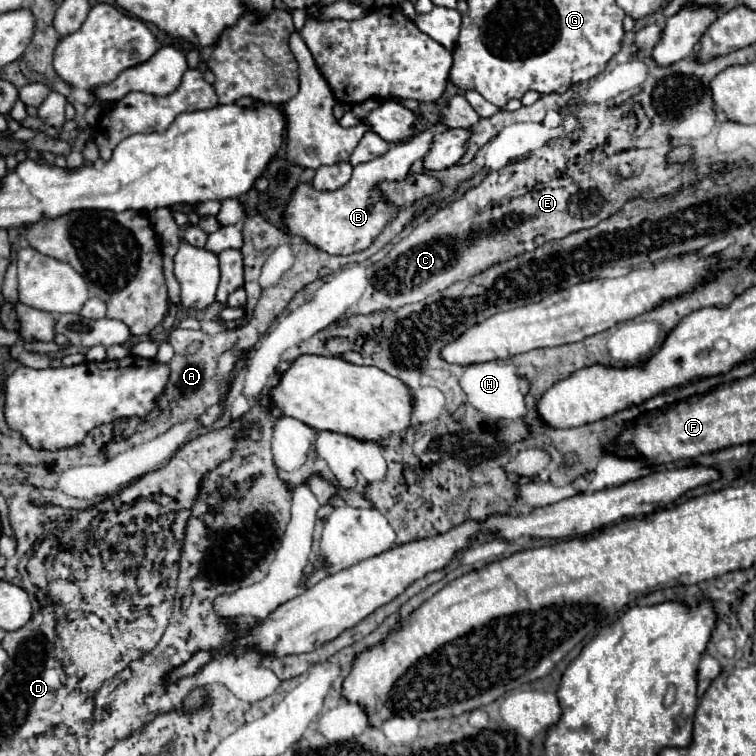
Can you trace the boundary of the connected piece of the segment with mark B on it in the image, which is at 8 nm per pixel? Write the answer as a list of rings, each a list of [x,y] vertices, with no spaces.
[[[436,122],[434,126],[414,134],[408,142],[390,144],[390,150],[370,162],[358,164],[352,172],[352,178],[348,184],[334,192],[318,192],[312,188],[312,184],[300,184],[292,192],[286,210],[284,210],[284,226],[292,236],[304,238],[306,242],[318,246],[324,252],[330,254],[354,254],[360,250],[366,250],[372,240],[384,230],[384,226],[390,222],[394,208],[386,204],[380,196],[380,192],[374,190],[374,184],[382,180],[402,180],[410,172],[410,166],[414,160],[422,158],[426,150],[430,150],[432,140],[436,134],[446,132],[448,126],[442,122]]]

